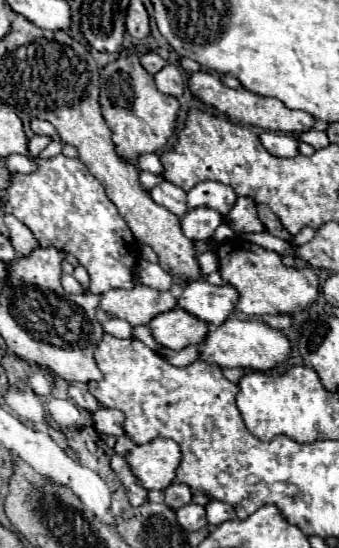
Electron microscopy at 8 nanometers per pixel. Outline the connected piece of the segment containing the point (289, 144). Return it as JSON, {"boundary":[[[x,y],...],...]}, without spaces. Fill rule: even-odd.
{"boundary":[[[262,131],[260,141],[276,157],[294,157],[298,155],[298,139],[292,135],[280,135],[276,131]]]}

